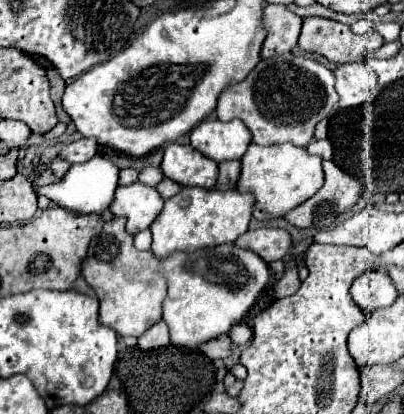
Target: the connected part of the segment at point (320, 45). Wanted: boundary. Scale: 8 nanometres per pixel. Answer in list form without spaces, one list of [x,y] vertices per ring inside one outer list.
[[[303,18],[303,30],[299,36],[299,48],[325,56],[329,62],[345,64],[369,56],[385,44],[383,36],[371,30],[365,36],[357,36],[349,26],[327,18]]]

